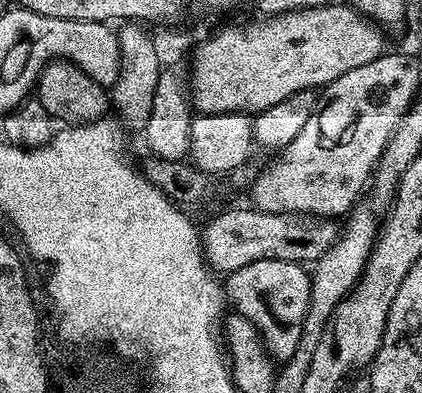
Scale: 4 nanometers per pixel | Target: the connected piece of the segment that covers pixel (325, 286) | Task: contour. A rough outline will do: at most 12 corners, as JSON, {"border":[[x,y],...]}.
{"border":[[360,203],[311,266],[311,308],[298,346],[318,345],[356,287],[381,218]]}

